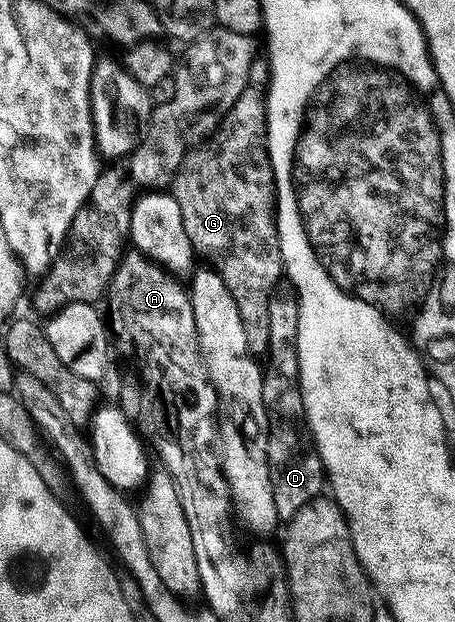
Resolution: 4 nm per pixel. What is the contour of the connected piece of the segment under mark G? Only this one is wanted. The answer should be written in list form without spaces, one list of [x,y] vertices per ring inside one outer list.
[[[245,93],[241,96],[232,107],[226,108],[223,120],[219,123],[219,128],[204,141],[200,147],[192,146],[188,150],[187,156],[183,158],[183,164],[180,165],[179,171],[175,174],[175,179],[169,185],[169,193],[176,199],[177,205],[181,209],[181,218],[184,221],[185,233],[196,252],[207,253],[206,262],[210,264],[214,271],[224,279],[225,285],[228,286],[229,293],[237,301],[237,309],[241,313],[241,321],[245,329],[245,341],[247,342],[248,352],[252,356],[259,357],[259,354],[266,352],[271,346],[271,321],[273,318],[273,306],[271,307],[271,290],[275,287],[275,282],[280,282],[285,268],[283,258],[279,252],[279,228],[275,226],[275,217],[277,214],[277,192],[275,190],[275,171],[271,168],[271,155],[267,152],[267,100],[262,94],[251,95]]]

